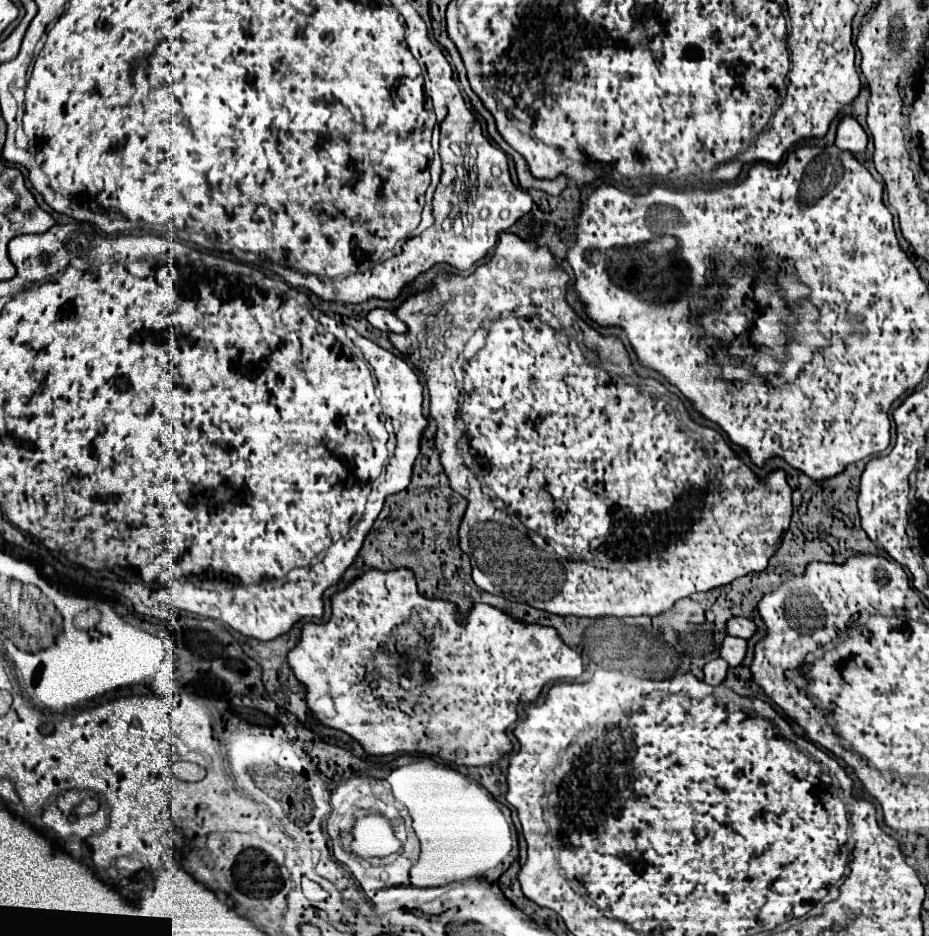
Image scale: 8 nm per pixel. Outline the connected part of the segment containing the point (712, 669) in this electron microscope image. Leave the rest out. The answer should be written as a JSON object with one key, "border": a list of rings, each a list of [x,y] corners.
{"border":[[[716,658],[716,660],[712,660],[712,662],[706,664],[706,668],[704,668],[704,674],[706,674],[704,676],[704,682],[712,684],[712,686],[718,686],[718,684],[724,682],[728,670],[730,670],[728,662],[722,660],[722,658]]]}

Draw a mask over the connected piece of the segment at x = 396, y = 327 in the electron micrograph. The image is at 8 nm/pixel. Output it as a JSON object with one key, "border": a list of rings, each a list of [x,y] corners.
{"border":[[[376,308],[372,310],[368,316],[368,322],[378,328],[378,330],[384,330],[384,332],[398,332],[398,334],[404,334],[408,332],[408,326],[390,310],[382,310],[382,308]]]}

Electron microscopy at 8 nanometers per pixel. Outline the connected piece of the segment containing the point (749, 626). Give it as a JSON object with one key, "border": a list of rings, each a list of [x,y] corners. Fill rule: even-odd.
{"border":[[[730,618],[726,628],[728,628],[728,634],[744,640],[750,640],[756,634],[756,624],[750,618]]]}

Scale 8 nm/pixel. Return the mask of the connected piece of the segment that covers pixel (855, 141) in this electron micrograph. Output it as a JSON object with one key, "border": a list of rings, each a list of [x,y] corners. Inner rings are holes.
{"border":[[[852,116],[842,118],[838,124],[838,132],[836,132],[836,146],[840,150],[848,150],[856,154],[856,152],[864,152],[866,144],[868,144],[868,136],[858,124],[858,120]]]}

